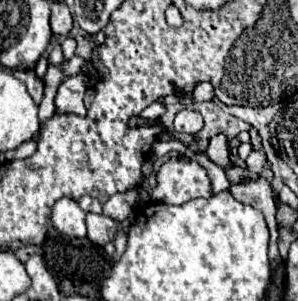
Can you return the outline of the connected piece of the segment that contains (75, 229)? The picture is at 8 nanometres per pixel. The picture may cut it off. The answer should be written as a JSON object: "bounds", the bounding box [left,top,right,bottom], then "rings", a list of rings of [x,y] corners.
{"bounds":[52,199,86,237],"rings":[[[58,199],[52,209],[54,227],[68,237],[86,237],[86,213],[78,207],[74,199]]]}

